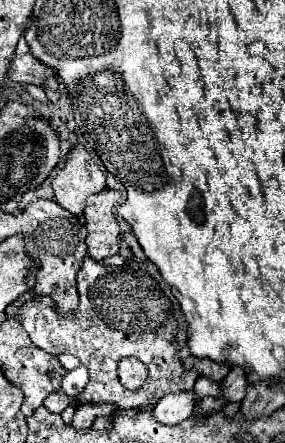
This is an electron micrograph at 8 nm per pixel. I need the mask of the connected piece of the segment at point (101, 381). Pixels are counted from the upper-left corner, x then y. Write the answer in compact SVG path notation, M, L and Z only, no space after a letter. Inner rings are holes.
M86 255L76 281L80 303L74 313L58 313L56 303L46 295L26 301L18 315L38 349L50 355L76 355L88 367L90 383L76 397L78 403L116 403L120 409L140 409L156 405L164 395L194 387L200 375L184 369L174 347L178 321L172 311L172 289L150 259L144 257L122 267L108 267ZM122 357L138 357L148 367L148 379L136 391L124 389L118 381L116 367Z

